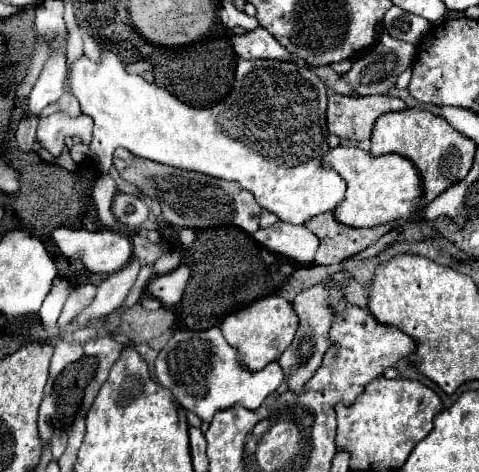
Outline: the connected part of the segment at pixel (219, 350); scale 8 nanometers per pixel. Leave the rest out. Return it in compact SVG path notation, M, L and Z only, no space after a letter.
M219 327L205 331L177 331L159 351L155 361L157 383L173 393L181 407L197 413L203 421L229 407L257 409L281 385L281 365L269 363L259 373L249 373L237 361L237 351L225 341Z

